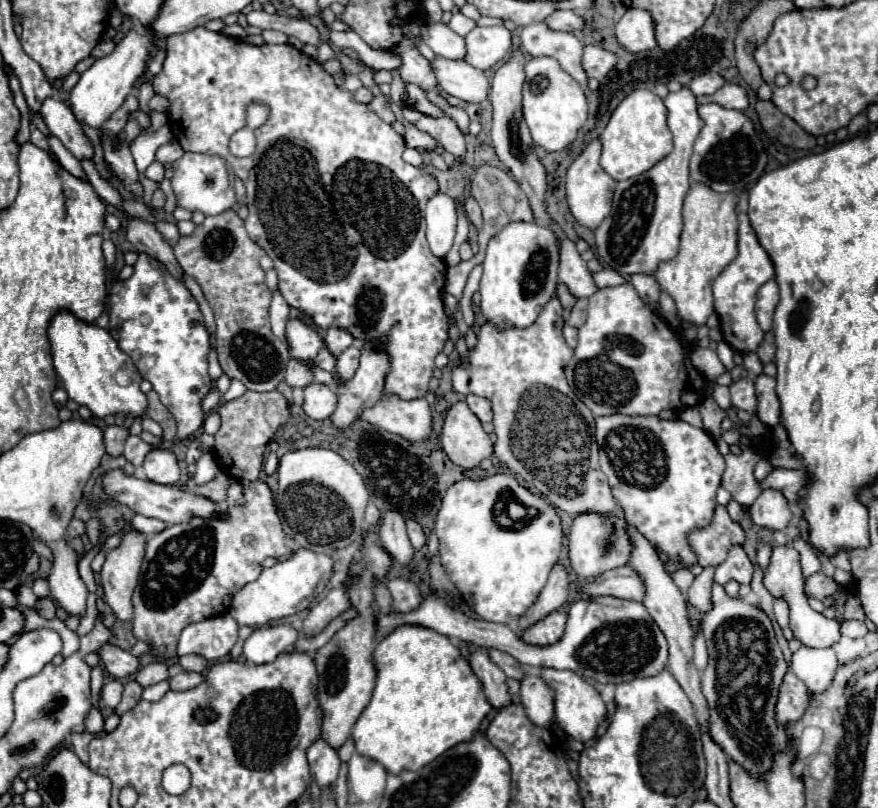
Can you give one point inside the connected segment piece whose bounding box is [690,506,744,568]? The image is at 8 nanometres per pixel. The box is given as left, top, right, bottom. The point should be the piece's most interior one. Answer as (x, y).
(712, 543)

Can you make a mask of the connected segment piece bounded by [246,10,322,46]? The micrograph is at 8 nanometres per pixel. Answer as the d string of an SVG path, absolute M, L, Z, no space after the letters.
M252 10L246 16L246 20L248 20L248 24L258 26L262 30L270 28L270 30L280 30L286 36L296 36L304 44L312 44L312 46L322 44L318 28L314 24L310 24L308 20L302 20L302 18L292 18L286 14L268 14L264 10L260 10L260 12Z

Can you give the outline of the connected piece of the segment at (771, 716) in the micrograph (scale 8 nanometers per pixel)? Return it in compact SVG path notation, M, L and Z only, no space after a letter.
M720 584L712 586L712 608L702 614L700 630L706 638L708 648L708 666L702 672L702 694L708 702L708 734L722 748L726 758L740 764L750 776L762 778L772 770L772 760L776 752L786 748L784 728L776 720L776 700L788 664L782 656L782 650L776 642L776 634L770 618L762 608L742 602L736 604L736 598L728 596Z

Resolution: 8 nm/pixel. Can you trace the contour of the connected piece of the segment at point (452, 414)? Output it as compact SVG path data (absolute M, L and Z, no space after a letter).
M456 402L446 414L442 448L446 450L448 458L464 470L480 468L482 460L492 458L494 454L490 436L464 402Z

